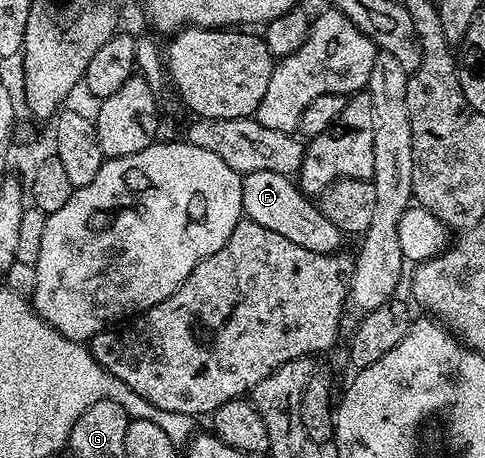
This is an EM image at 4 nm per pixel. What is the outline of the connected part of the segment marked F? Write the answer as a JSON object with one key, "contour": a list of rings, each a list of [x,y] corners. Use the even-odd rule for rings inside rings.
{"contour":[[[253,171],[243,176],[242,208],[244,217],[267,230],[281,234],[294,245],[313,253],[332,255],[340,248],[343,233],[329,221],[318,205],[309,200],[293,183],[290,177],[273,171]]]}

